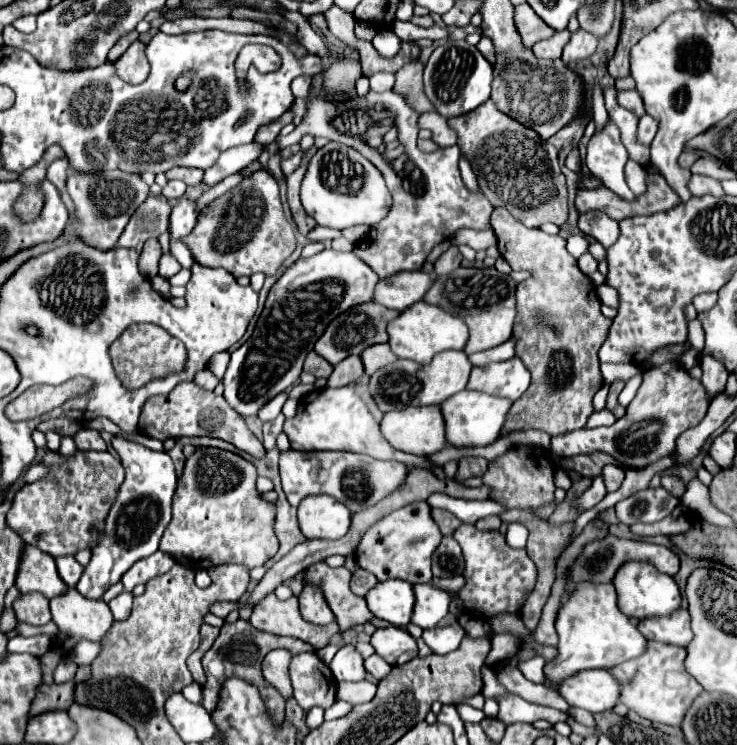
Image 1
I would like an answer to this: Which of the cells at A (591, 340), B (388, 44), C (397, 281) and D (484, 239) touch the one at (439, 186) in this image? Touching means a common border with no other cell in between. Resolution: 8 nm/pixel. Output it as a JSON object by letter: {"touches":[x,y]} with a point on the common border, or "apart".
{"A":{"touches":[490,218]},"B":"apart","C":{"touches":[399,271]},"D":{"touches":[470,228]}}

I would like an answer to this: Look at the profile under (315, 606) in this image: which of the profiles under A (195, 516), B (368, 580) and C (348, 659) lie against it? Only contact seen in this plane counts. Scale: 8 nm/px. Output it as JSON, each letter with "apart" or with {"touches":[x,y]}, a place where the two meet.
{"A":"apart","B":"apart","C":"apart"}

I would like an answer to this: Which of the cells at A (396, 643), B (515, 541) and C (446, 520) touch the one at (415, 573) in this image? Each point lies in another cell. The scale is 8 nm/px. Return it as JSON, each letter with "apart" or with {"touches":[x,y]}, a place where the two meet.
{"A":"apart","B":"apart","C":{"touches":[435,523]}}

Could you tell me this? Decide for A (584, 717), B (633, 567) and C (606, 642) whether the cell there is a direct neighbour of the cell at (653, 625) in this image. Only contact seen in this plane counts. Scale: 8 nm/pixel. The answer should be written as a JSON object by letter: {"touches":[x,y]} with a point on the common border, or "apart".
{"A":"apart","B":{"touches":[659,614]},"C":{"touches":[641,633]}}

